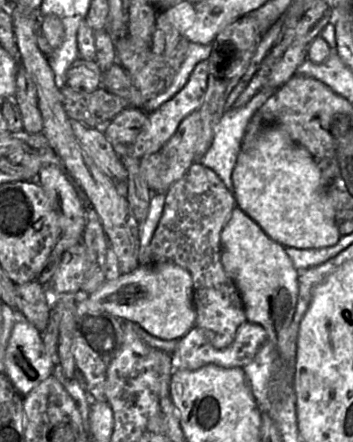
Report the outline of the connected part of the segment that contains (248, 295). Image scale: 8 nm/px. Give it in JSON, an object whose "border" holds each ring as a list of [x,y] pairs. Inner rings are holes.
{"border":[[[236,207],[232,211],[231,218],[223,228],[220,235],[220,259],[226,274],[231,278],[231,280],[233,281],[233,283],[235,284],[236,288],[240,293],[240,296],[244,305],[244,309],[245,309],[246,322],[261,325],[267,333],[267,340],[269,340],[269,342],[273,344],[273,346],[277,351],[277,371],[274,375],[274,385],[277,389],[277,393],[284,392],[285,388],[288,385],[292,386],[294,389],[294,375],[296,370],[296,354],[297,354],[297,336],[294,336],[294,332],[293,332],[293,319],[296,312],[296,305],[297,305],[297,298],[298,298],[298,273],[299,272],[295,269],[292,261],[287,255],[285,251],[285,247],[273,241],[271,238],[269,238],[267,234],[261,229],[261,227],[253,219],[251,219],[241,209]]]}

